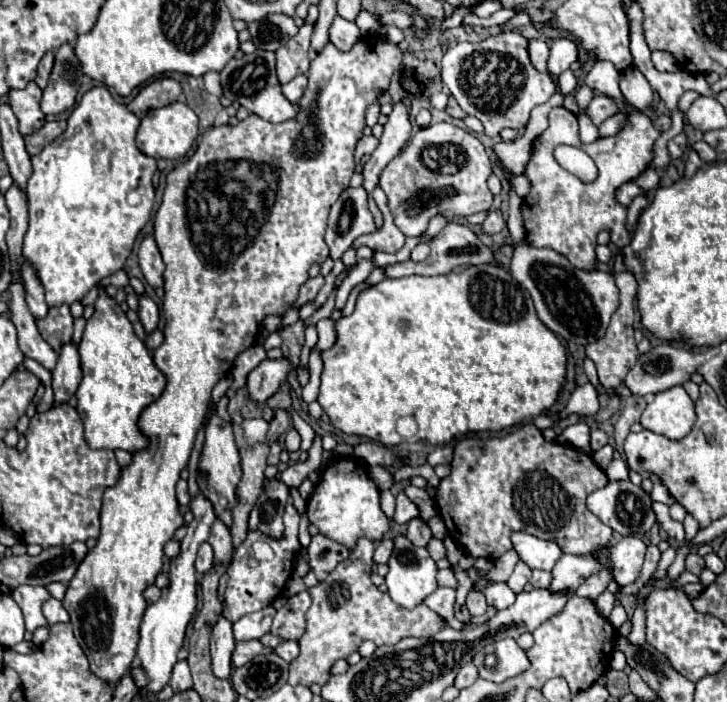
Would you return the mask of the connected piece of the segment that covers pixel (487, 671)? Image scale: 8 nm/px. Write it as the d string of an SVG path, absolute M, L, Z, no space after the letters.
M513 638L487 644L481 652L477 652L477 656L473 656L473 664L479 670L479 678L493 682L503 682L529 668L525 650L519 648Z

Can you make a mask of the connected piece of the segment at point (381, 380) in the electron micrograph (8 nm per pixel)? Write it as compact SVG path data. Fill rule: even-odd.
M479 264L479 266L469 266L463 272L449 272L445 276L405 276L397 280L381 280L379 284L361 290L357 296L357 304L351 316L341 318L335 322L335 332L337 332L337 342L321 352L323 360L323 374L321 374L321 392L317 402L329 416L331 424L345 432L345 434L357 434L365 436L369 440L381 442L385 446L395 446L399 444L395 424L401 416L413 416L419 424L417 434L411 438L413 442L429 442L433 446L441 446L451 442L459 434L467 432L497 432L505 430L515 424L523 424L529 418L535 418L543 412L547 412L553 402L557 400L557 394L565 382L565 368L567 368L567 352L563 344L557 340L557 336L541 324L541 320L535 314L533 300L529 292L503 268L491 266L491 264Z

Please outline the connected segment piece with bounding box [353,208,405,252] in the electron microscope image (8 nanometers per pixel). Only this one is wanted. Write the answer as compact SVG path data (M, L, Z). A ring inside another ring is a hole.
M383 208L383 226L373 232L373 234L367 234L367 236L359 236L355 242L353 242L353 250L361 248L361 246L367 246L371 248L373 252L377 250L383 250L383 252L397 252L401 250L401 246L405 244L405 236L403 232L393 224L393 218L391 214Z

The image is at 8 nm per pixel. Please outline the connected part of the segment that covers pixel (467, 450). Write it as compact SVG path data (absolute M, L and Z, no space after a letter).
M525 424L515 432L501 438L469 440L463 438L455 446L455 458L451 462L451 474L443 478L435 492L435 503L439 514L453 538L475 558L497 560L512 548L511 532L527 532L543 540L553 540L565 554L589 556L601 548L609 548L613 542L613 530L605 526L585 506L585 498L607 484L605 472L593 462L589 454L577 452L575 448L545 442L541 430L533 424Z

